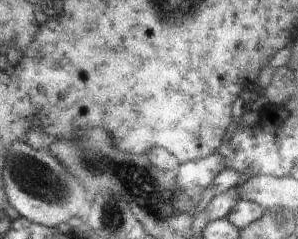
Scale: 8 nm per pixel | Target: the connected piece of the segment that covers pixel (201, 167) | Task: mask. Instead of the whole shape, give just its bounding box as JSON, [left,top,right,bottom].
[175,152,225,204]

